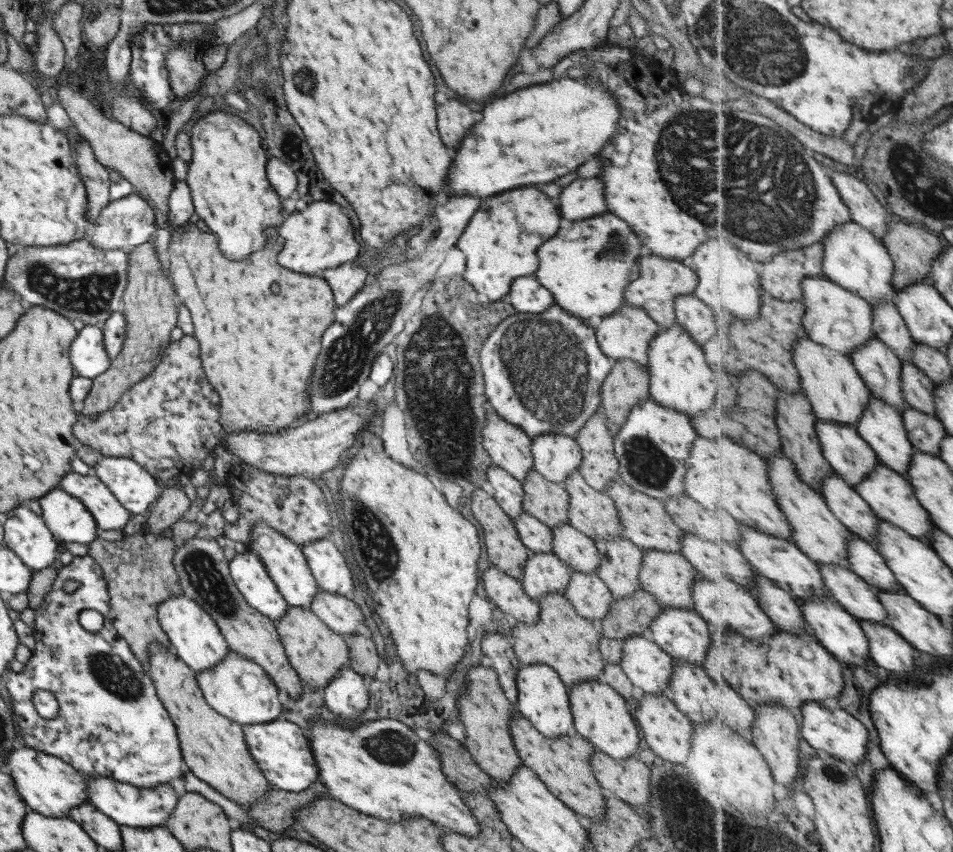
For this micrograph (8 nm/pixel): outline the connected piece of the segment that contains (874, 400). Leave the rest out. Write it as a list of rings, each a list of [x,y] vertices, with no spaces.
[[[871,396],[871,402],[867,406],[865,414],[856,424],[856,428],[860,435],[870,443],[871,448],[875,450],[883,464],[895,469],[895,472],[899,472],[901,476],[905,476],[910,480],[911,460],[916,448],[909,440],[904,415],[895,406],[887,404],[885,400],[881,400],[877,396]]]

